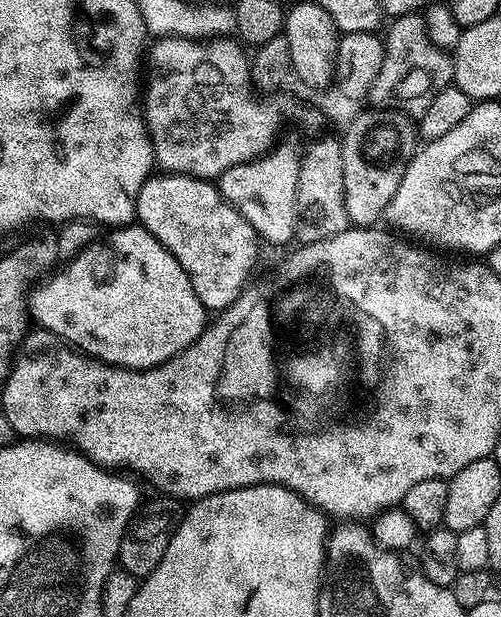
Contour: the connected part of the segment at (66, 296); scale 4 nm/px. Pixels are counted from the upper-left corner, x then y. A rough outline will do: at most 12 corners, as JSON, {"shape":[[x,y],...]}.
{"shape":[[144,226],[103,234],[30,297],[33,322],[147,371],[208,322]]}

